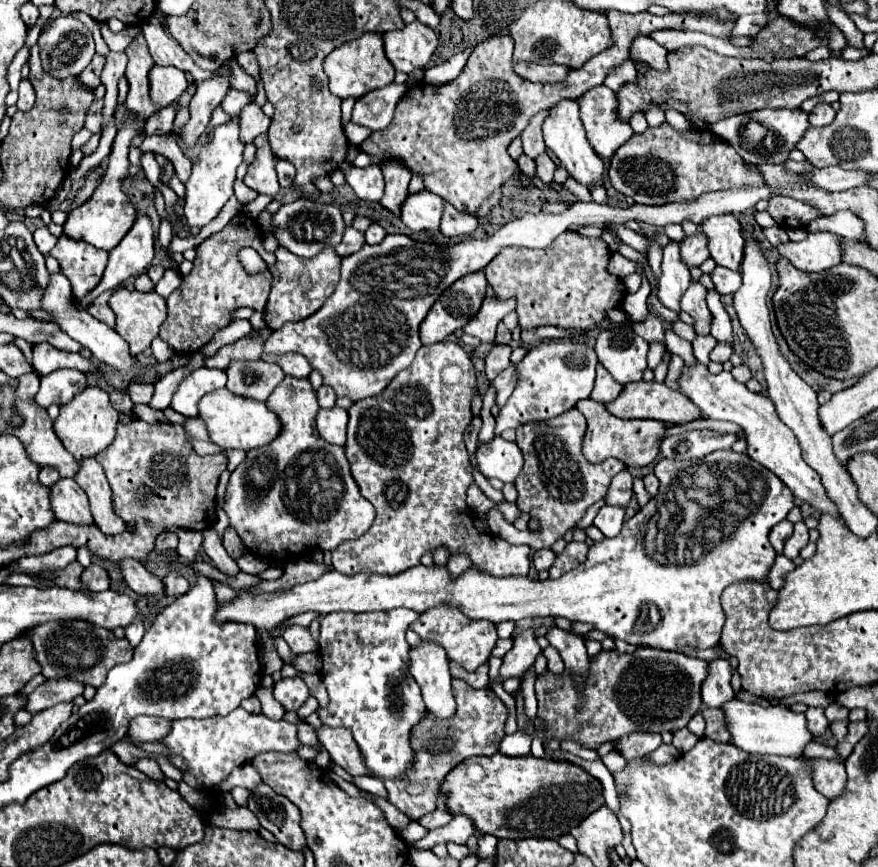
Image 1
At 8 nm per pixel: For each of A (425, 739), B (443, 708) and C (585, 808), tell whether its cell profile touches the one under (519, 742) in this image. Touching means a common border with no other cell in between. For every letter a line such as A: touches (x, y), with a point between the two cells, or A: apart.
A: touches (500, 742)
B: apart
C: touches (513, 756)

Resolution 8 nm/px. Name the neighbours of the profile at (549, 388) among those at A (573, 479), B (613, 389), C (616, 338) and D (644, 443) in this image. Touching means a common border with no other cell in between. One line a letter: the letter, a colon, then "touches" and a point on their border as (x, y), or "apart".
A: touches (545, 419)
B: touches (594, 380)
C: touches (596, 355)
D: touches (580, 400)

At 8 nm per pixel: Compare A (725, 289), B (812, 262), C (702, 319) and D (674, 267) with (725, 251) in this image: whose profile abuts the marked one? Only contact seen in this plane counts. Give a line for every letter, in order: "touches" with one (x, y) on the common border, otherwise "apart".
A: touches (727, 268)
B: apart
C: apart
D: apart

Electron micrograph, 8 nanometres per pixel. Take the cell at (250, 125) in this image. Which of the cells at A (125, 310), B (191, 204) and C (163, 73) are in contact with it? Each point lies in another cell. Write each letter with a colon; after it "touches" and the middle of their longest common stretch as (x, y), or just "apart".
A: apart
B: touches (239, 131)
C: apart

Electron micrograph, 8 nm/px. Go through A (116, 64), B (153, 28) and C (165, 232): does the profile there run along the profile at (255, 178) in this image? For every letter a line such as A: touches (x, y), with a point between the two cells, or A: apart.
A: apart
B: apart
C: apart

